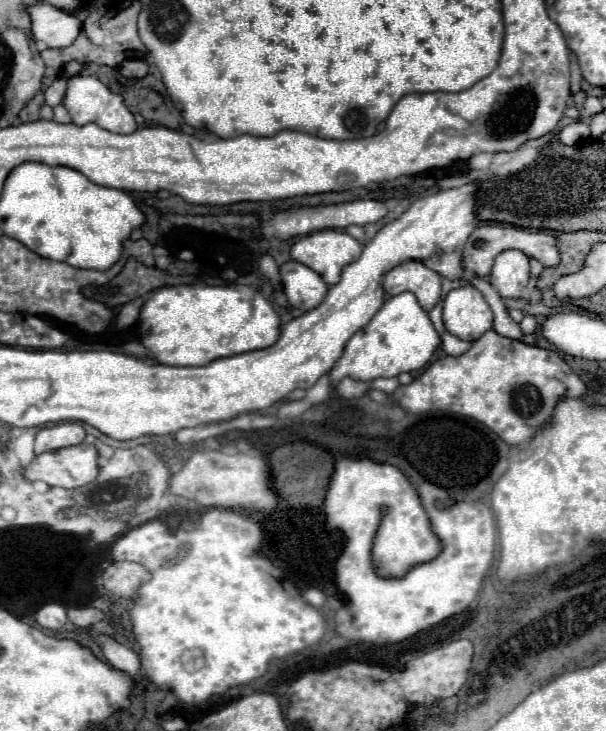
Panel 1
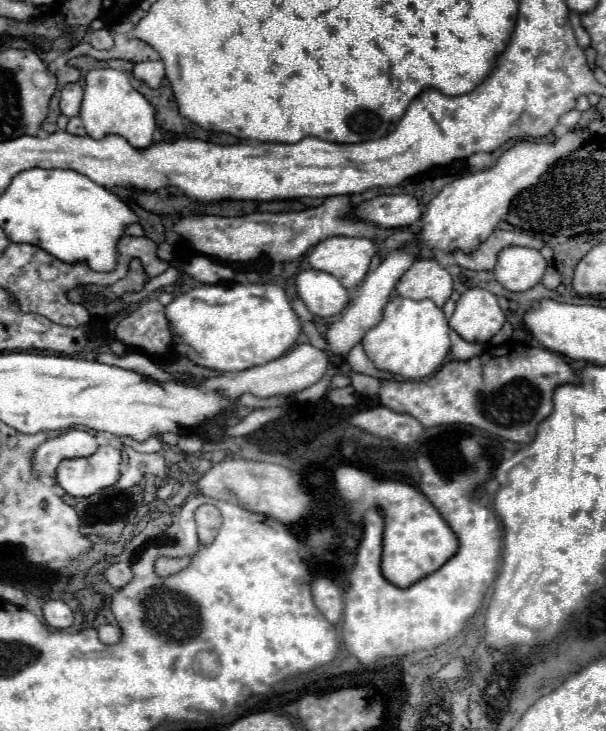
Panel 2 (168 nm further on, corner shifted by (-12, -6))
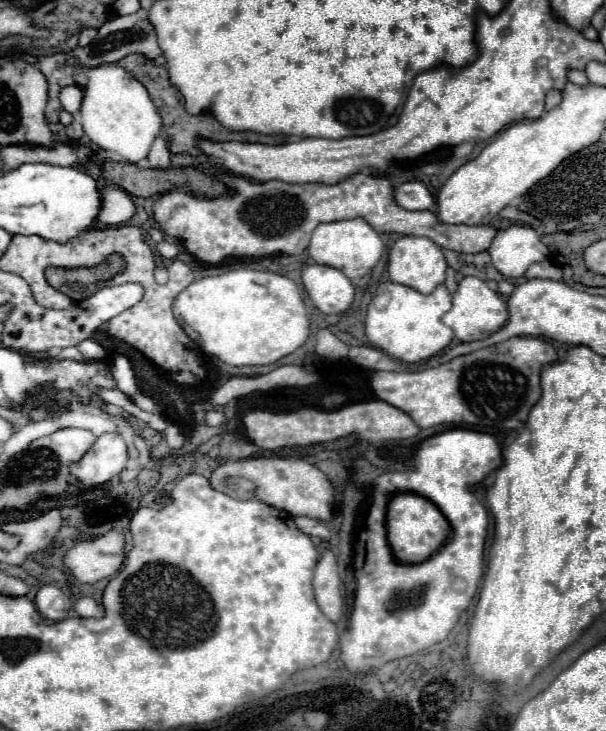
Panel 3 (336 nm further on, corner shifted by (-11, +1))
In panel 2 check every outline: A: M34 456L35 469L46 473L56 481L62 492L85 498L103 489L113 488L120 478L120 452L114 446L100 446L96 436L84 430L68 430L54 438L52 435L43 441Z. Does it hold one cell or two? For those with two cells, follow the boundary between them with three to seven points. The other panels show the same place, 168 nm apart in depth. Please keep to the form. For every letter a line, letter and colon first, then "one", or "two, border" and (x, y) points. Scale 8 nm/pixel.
A: two, border (97, 447), (89, 455), (65, 458), (56, 467), (53, 476)

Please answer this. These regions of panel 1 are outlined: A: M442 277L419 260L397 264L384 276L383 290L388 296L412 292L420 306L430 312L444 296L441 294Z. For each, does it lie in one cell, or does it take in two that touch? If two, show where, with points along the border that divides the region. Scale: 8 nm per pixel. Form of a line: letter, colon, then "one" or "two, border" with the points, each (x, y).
A: one

